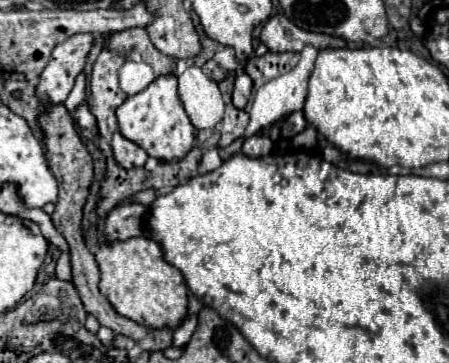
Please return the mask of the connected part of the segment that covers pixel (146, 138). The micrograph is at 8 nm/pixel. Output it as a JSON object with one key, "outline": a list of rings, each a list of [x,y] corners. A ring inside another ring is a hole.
{"outline":[[[173,75],[157,77],[147,89],[137,93],[135,97],[127,97],[125,103],[117,109],[119,131],[139,147],[147,151],[149,157],[159,161],[173,161],[185,157],[193,149],[195,127],[191,125],[181,99],[177,95],[177,79]]]}

